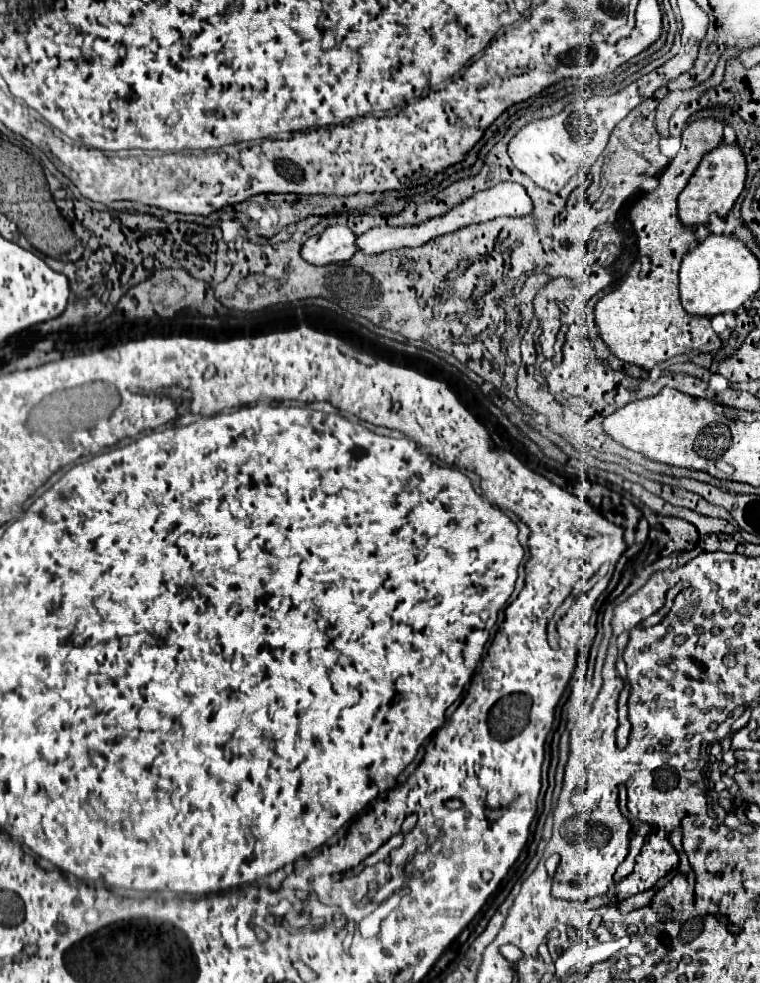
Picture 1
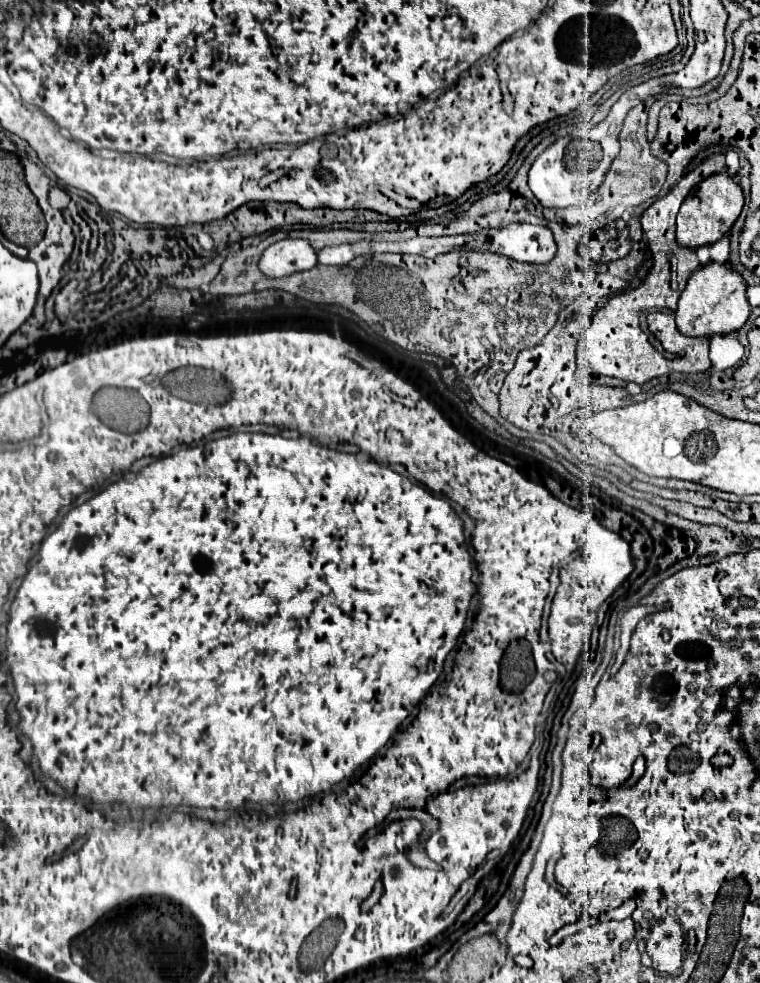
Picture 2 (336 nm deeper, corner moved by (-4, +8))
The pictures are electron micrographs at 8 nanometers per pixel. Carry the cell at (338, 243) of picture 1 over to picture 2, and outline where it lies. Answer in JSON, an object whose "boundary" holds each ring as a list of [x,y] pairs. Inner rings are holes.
{"boundary":[[[284,239],[272,243],[260,257],[260,271],[266,277],[286,277],[316,265],[316,251],[304,239]]]}

